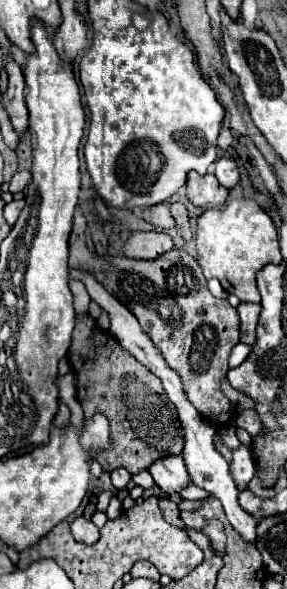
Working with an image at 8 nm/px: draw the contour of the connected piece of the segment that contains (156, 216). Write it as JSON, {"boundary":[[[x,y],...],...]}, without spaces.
{"boundary":[[[165,202],[163,204],[155,204],[151,208],[145,208],[141,212],[141,218],[147,220],[147,222],[151,222],[157,228],[163,228],[163,230],[175,228],[175,220],[173,220],[173,216],[169,212],[169,206]]]}

